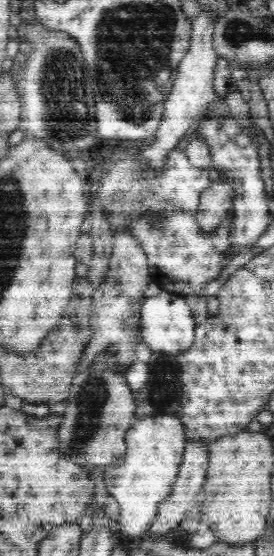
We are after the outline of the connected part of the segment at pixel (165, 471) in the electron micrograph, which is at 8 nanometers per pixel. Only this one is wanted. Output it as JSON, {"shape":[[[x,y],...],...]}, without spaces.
{"shape":[[[176,415],[144,417],[144,419],[135,420],[133,426],[128,429],[125,437],[126,451],[124,457],[103,474],[106,490],[119,505],[120,519],[114,525],[118,534],[144,538],[150,525],[152,525],[152,521],[158,515],[158,507],[172,494],[183,462],[186,446],[185,435],[185,427],[182,426]]]}

